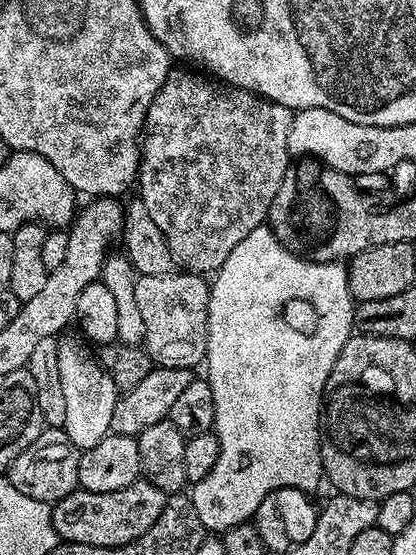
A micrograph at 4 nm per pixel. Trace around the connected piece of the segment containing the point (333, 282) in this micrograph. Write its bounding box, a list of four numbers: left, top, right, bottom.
[191,226,355,534]

